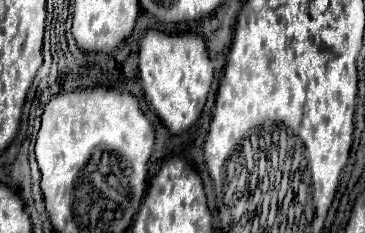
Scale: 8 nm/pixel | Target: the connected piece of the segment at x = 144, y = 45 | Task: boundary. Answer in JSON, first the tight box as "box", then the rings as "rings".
{"box":[138,30,214,134],"rings":[[[148,30],[140,42],[138,70],[146,100],[164,120],[172,134],[188,130],[200,116],[210,86],[214,66],[208,58],[204,40],[196,34],[164,34],[158,30]]]}

